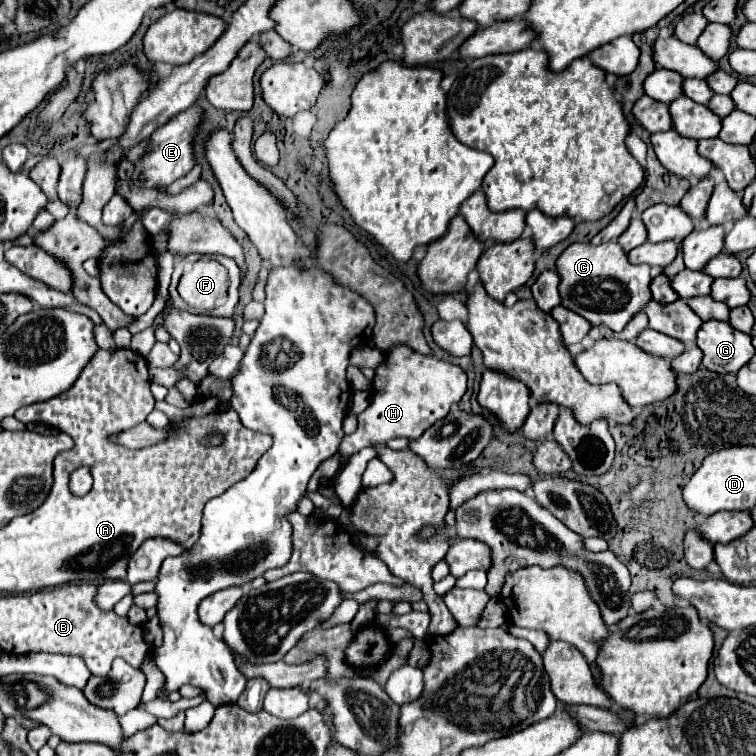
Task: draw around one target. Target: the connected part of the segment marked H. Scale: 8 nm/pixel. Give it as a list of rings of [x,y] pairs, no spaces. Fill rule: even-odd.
[[[398,345],[398,349],[386,353],[384,363],[376,369],[372,401],[368,409],[358,415],[358,429],[342,439],[340,455],[350,457],[350,453],[358,453],[358,449],[386,443],[394,437],[420,437],[430,425],[446,417],[450,407],[458,403],[464,393],[466,373],[458,365]]]

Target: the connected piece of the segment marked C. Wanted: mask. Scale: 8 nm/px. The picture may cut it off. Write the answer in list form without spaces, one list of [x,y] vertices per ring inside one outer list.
[[[616,241],[602,245],[574,243],[558,257],[556,269],[560,275],[562,305],[592,325],[608,325],[618,333],[650,301],[650,265],[632,265]]]

